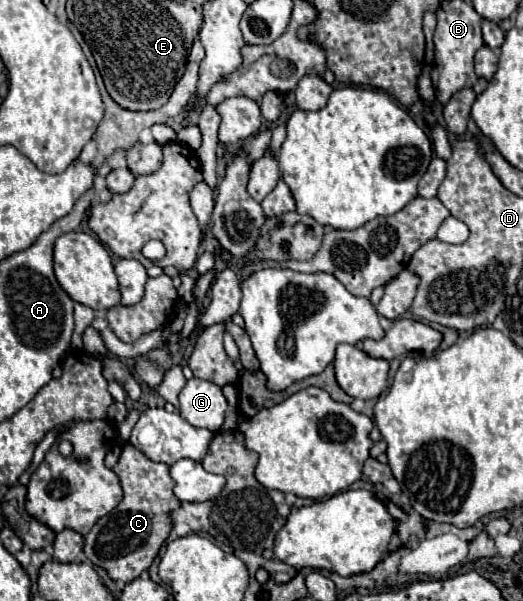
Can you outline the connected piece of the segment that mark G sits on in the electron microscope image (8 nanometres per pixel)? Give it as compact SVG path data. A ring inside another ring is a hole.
M191 378L179 394L179 414L197 428L219 432L229 404L219 386Z

